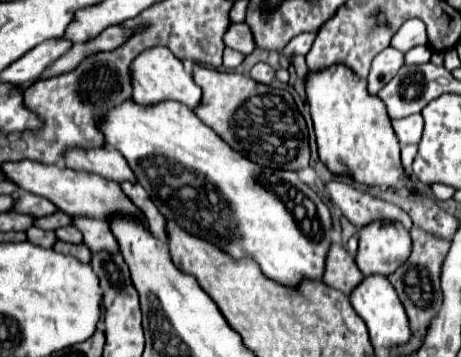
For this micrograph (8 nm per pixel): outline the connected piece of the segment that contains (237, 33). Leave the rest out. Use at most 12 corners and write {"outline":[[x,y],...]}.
{"outline":[[233,22],[223,36],[225,46],[245,54],[255,50],[245,22]]}

